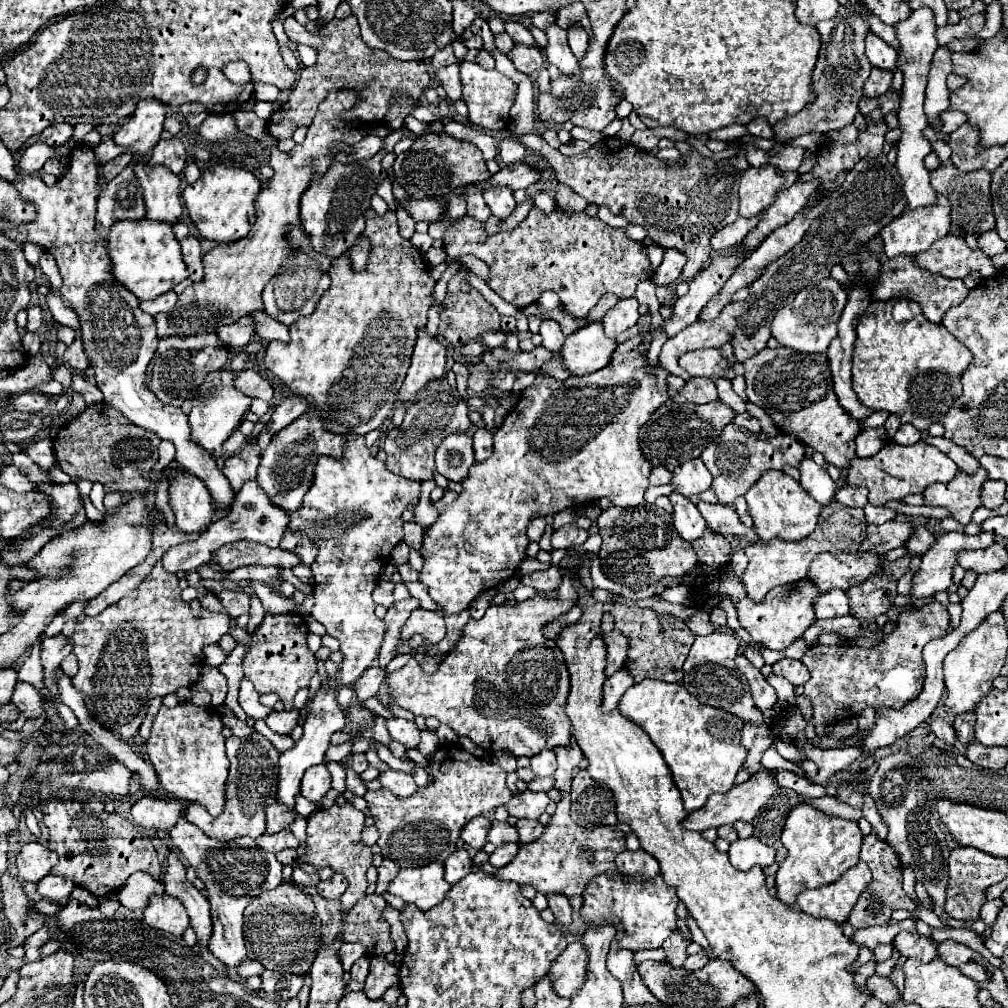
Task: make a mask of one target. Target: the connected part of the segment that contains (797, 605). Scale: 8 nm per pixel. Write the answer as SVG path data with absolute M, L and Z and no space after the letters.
M801 579L798 582L775 587L767 593L765 601L761 601L757 607L745 607L745 599L741 599L735 603L735 609L737 609L739 623L749 631L749 635L757 643L769 649L785 649L795 639L799 639L805 633L805 629L815 621L813 601L817 595L819 595L817 587L811 581Z

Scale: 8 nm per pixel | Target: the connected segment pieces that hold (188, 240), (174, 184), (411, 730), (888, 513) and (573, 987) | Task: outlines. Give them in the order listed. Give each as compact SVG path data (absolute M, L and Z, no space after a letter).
M187 235L183 241L181 241L181 251L183 251L183 259L185 259L185 263L187 263L187 267L189 267L189 277L183 281L183 283L179 283L173 291L177 293L177 295L181 295L183 293L183 289L187 287L187 285L191 285L193 283L193 279L203 279L203 255L201 255L201 241L197 239L197 237L193 237L193 235Z
M141 159L133 163L133 169L143 187L147 217L151 221L175 223L183 213L181 179L167 167L149 169L149 165Z
M387 719L387 729L395 741L405 745L407 749L415 749L419 745L419 729L413 721L407 719Z
M871 503L865 505L865 517L867 517L867 523L875 523L875 525L881 525L881 523L887 523L891 519L895 519L897 511L895 509L889 509L889 507L875 507Z
M579 941L569 943L567 949L557 957L555 965L551 965L547 977L555 993L561 997L571 997L583 985L587 973L587 949L579 945Z

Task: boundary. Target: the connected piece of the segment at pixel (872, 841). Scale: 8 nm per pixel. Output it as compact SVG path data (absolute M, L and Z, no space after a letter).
M875 833L867 835L863 839L863 847L861 847L861 859L871 867L873 871L873 883L861 893L859 903L853 907L849 921L851 925L861 925L861 927L871 927L871 925L887 925L891 919L891 913L897 909L907 909L911 911L915 907L915 903L905 895L903 891L903 879L901 879L901 861L895 857L895 853L891 853L891 847L881 841Z

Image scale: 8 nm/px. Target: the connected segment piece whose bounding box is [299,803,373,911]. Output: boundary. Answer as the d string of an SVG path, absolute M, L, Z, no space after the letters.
M345 803L343 807L333 805L329 809L321 809L307 821L307 853L299 859L305 863L311 863L317 869L331 867L335 873L341 873L347 877L349 887L347 887L345 895L341 897L343 909L347 909L347 911L359 899L365 897L365 889L367 889L365 873L373 861L371 847L367 847L361 839L363 829L365 829L365 815L361 811L357 811L351 803Z

